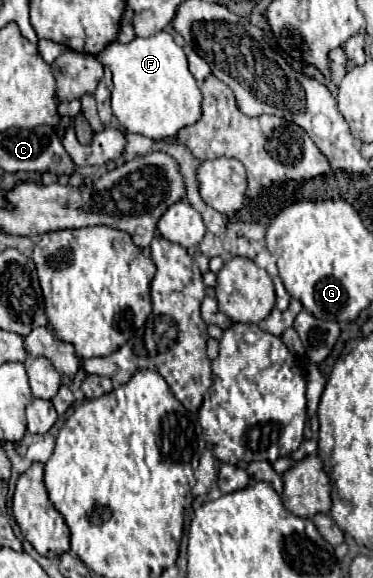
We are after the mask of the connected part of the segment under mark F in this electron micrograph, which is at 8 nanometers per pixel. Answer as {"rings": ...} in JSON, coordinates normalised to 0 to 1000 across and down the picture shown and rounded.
{"rings":[[[426,54],[394,67],[362,64],[351,74],[319,74],[303,71],[276,92],[260,95],[260,102],[287,112],[303,126],[303,164],[298,182],[314,209],[346,227],[346,230],[378,230],[416,244],[475,234],[491,220],[517,216],[539,199],[539,157],[501,116],[501,95],[491,81],[480,81],[464,64],[448,54]]]}

